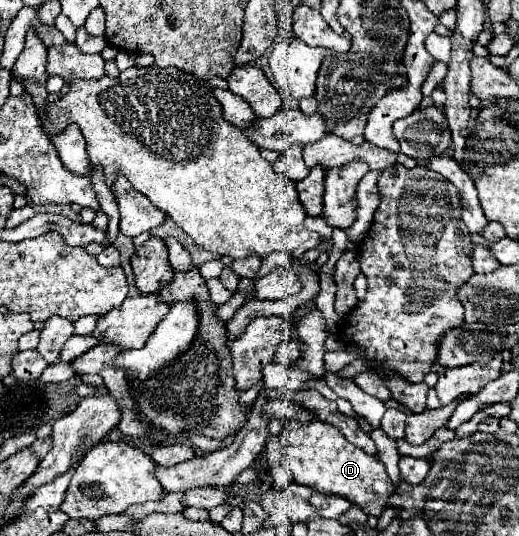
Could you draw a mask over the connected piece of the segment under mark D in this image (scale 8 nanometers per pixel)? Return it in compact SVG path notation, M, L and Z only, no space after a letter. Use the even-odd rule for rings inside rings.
M287 420L282 438L286 446L282 464L290 468L298 484L310 486L318 492L344 496L370 516L380 516L386 500L396 492L392 480L386 474L386 466L376 456L370 456L362 448L356 448L352 442L348 442L344 434L332 424L322 420L312 420L306 424Z

